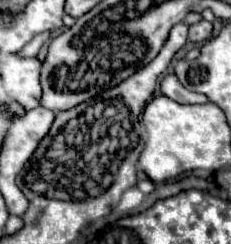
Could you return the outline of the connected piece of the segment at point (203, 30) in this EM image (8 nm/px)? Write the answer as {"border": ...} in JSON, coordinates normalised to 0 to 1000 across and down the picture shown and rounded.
{"border":[[[870,86],[870,94],[844,94],[818,111],[818,168],[844,168],[844,176],[870,176],[870,168],[896,168],[905,143],[922,127],[922,102],[905,86]]]}

